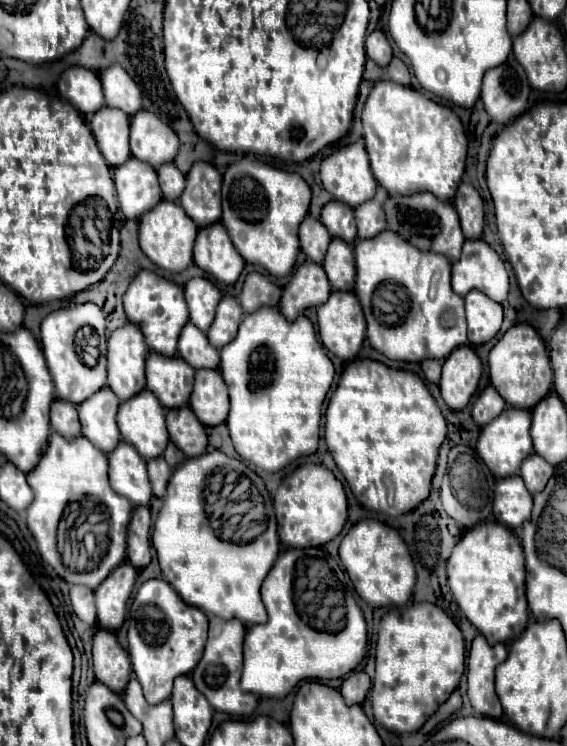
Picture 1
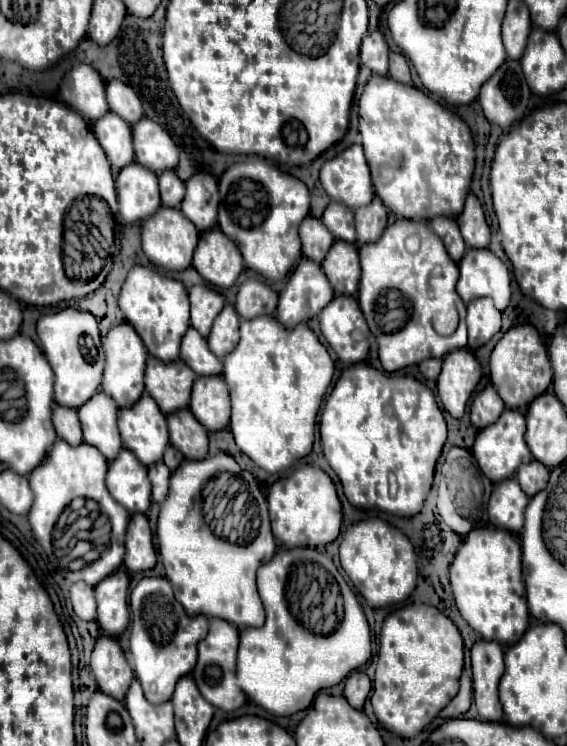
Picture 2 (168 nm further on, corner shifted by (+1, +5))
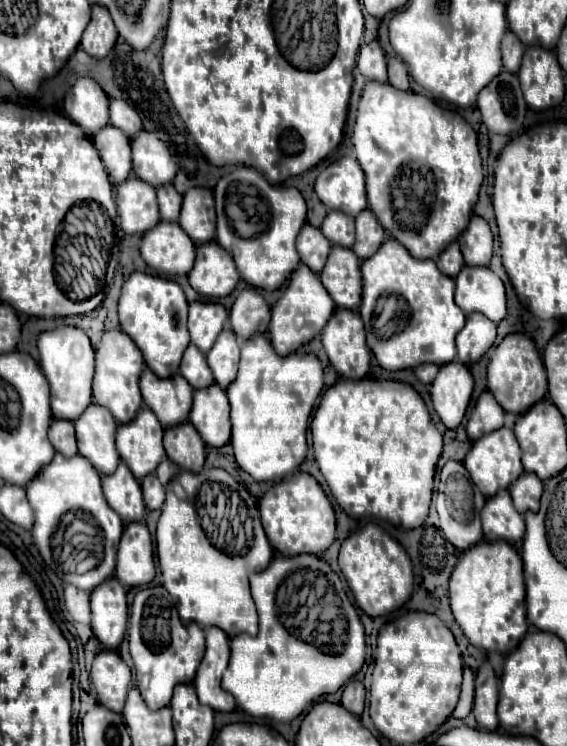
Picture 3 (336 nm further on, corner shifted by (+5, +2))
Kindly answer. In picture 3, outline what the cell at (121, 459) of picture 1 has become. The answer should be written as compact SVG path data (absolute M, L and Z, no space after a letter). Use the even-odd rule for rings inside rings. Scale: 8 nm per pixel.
M124 462L118 464L116 472L102 478L102 488L106 494L106 502L118 510L118 516L124 524L142 522L146 506L142 502L142 490L138 480L130 474Z

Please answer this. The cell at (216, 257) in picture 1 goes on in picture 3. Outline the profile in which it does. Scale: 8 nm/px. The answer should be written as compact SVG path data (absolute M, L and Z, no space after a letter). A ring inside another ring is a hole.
M208 242L196 248L196 264L188 280L200 296L226 298L236 288L240 276L230 254L216 242Z

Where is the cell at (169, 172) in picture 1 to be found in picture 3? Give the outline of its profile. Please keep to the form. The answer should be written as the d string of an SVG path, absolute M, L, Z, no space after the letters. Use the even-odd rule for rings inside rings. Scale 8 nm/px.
M172 184L158 188L158 204L160 204L160 214L164 222L178 220L178 210L182 208L182 196L174 190Z

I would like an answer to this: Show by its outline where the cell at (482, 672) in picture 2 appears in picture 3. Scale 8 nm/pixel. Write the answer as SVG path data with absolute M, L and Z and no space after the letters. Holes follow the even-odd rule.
M484 664L476 676L476 698L472 708L480 728L486 728L486 730L498 728L496 704L498 704L498 682L494 672L490 670L490 664Z

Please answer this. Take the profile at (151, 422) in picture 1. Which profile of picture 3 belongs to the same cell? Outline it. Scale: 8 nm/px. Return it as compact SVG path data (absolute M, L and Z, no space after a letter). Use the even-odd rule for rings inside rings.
M142 408L130 424L118 426L116 448L126 466L130 466L134 478L142 480L164 460L166 452L162 448L162 434L162 424L148 408Z

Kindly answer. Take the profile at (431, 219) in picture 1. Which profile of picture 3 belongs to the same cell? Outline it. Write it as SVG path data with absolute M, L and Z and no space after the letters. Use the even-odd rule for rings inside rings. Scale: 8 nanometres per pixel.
M452 242L438 258L436 258L436 264L438 264L438 270L450 278L454 278L454 274L458 274L458 270L462 270L464 266L464 260L462 260L462 254L460 254L460 248L456 242Z

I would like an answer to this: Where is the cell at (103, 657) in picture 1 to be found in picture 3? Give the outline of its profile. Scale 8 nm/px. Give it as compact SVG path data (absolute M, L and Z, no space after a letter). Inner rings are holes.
M104 650L94 658L90 680L96 688L98 702L108 710L122 712L130 690L132 672L114 650Z

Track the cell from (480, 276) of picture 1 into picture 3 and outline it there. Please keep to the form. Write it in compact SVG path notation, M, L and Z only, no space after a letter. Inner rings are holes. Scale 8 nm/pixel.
M464 266L456 276L454 302L464 314L480 312L496 324L506 316L504 284L490 268Z

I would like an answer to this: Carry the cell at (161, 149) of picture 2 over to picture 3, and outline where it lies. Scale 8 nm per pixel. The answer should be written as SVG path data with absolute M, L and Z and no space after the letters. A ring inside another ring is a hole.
M142 130L132 140L132 158L134 158L134 174L158 188L170 184L176 174L176 164L170 156L170 150L156 134Z

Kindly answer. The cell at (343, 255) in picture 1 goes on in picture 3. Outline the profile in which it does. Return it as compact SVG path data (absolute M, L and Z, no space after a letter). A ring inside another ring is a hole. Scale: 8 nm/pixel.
M332 246L330 258L320 272L320 280L338 308L358 310L362 300L360 258L342 246Z

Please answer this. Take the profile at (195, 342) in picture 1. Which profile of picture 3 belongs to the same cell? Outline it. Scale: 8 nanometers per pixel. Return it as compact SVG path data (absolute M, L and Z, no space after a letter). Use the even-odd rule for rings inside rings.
M190 344L184 352L184 358L182 358L182 364L180 364L180 374L196 390L214 384L214 376L212 376L212 370L208 368L206 356L194 344Z

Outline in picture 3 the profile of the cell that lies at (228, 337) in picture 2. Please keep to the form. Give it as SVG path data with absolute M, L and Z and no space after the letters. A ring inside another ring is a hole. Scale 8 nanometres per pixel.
M230 328L222 330L216 344L206 354L206 360L214 374L216 384L222 386L222 390L226 390L226 386L230 386L230 382L234 382L236 378L238 360L240 360L240 340Z

